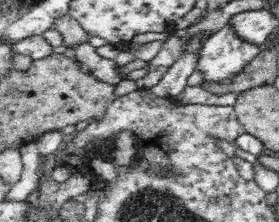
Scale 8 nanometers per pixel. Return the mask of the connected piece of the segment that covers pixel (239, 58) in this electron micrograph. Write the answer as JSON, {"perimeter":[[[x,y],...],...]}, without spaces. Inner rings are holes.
{"perimeter":[[[231,21],[227,22],[224,28],[215,33],[210,39],[202,44],[200,61],[197,70],[202,72],[204,80],[223,80],[223,78],[231,78],[237,72],[241,72],[241,68],[245,64],[249,64],[260,52],[261,48],[257,44],[253,44],[248,40],[243,40],[237,33],[237,26]]]}

